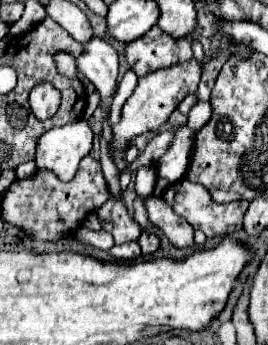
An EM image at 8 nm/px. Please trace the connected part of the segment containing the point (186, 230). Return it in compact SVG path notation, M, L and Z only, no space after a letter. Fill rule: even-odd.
M148 196L146 210L148 210L150 222L156 224L176 248L194 246L194 228L184 218L178 218L162 198Z

